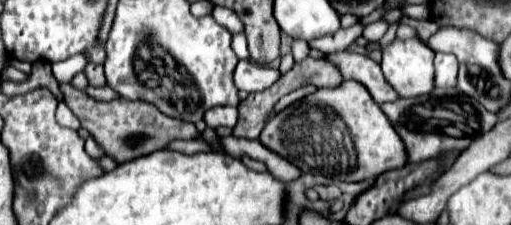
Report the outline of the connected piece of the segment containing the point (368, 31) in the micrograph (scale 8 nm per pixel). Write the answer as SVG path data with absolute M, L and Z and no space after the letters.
M380 19L366 26L362 34L369 41L379 41L388 30L388 24L385 20Z

